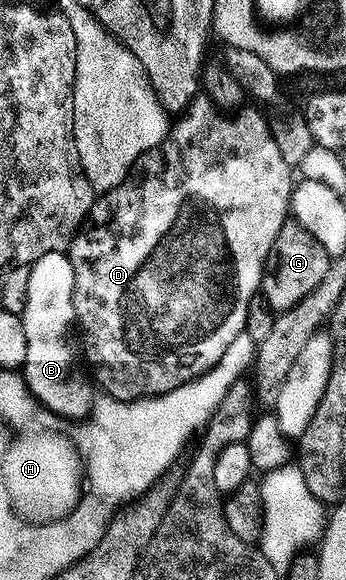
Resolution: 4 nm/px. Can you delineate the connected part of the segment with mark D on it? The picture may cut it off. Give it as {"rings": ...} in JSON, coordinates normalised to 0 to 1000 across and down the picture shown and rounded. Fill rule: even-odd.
{"rings":[[[561,166],[535,191],[520,195],[514,207],[523,209],[477,228],[477,243],[396,278],[396,298],[364,303],[344,321],[277,340],[269,357],[257,362],[254,378],[263,383],[249,384],[214,405],[194,429],[214,472],[211,550],[220,564],[234,564],[234,593],[246,598],[240,621],[263,636],[277,667],[306,683],[327,683],[335,690],[408,690],[419,683],[451,683],[506,672],[506,666],[552,659],[621,633],[633,617],[656,610],[656,597],[668,597],[685,578],[708,571],[714,528],[725,528],[725,514],[746,509],[777,445],[789,438],[795,410],[838,371],[835,343],[847,340],[853,322],[850,291],[829,279],[818,279],[806,252],[795,252],[795,241],[783,238],[769,195],[754,195],[751,184],[720,184],[682,188],[676,200],[685,202],[659,207],[650,202],[659,198],[621,184],[601,166]]]}

